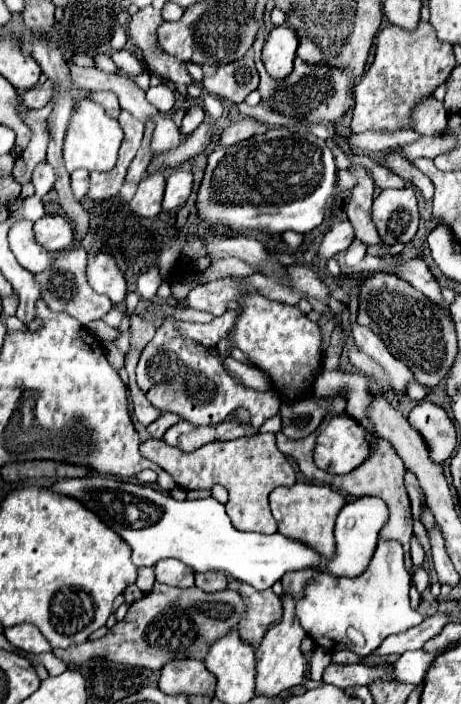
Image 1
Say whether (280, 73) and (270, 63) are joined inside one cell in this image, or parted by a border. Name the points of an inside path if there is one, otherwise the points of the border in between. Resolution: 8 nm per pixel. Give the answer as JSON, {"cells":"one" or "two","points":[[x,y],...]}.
{"cells":"one","points":[[275,70]]}

